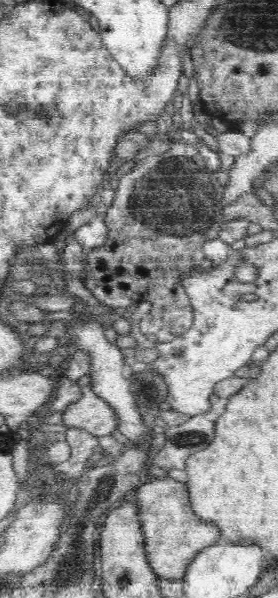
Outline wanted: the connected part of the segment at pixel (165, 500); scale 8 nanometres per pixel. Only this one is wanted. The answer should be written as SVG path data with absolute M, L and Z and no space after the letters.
M170 477L156 478L140 484L131 498L136 505L136 512L139 513L148 565L160 579L181 582L194 555L222 539L215 525L200 521L192 512L186 483Z

